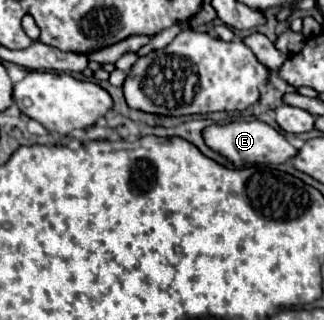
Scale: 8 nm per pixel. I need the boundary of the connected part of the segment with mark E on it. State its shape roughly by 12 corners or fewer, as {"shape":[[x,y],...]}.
{"shape":[[261,121],[209,125],[209,149],[237,167],[287,163],[295,147]]}

